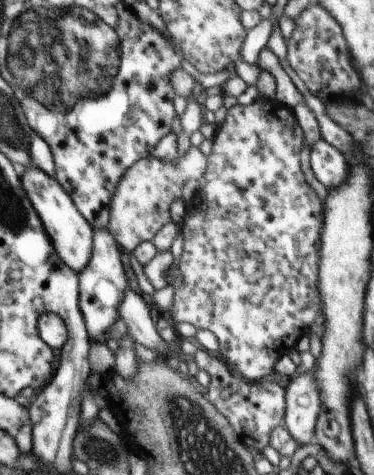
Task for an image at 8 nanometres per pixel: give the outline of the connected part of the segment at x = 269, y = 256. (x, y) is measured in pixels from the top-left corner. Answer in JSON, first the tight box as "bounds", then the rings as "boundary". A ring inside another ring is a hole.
{"bounds":[169,97,323,381],"boundary":[[[258,97],[249,105],[237,104],[228,110],[227,120],[218,126],[213,138],[213,150],[207,156],[205,175],[198,179],[200,187],[196,195],[188,202],[183,218],[181,236],[183,236],[183,254],[178,272],[183,276],[183,286],[175,289],[173,304],[169,308],[171,320],[174,325],[187,322],[196,329],[209,330],[215,334],[219,344],[222,360],[237,372],[237,376],[247,381],[265,379],[274,370],[277,360],[289,355],[297,347],[303,336],[309,335],[311,324],[317,318],[320,310],[321,298],[318,290],[318,263],[320,254],[317,254],[317,238],[319,238],[323,225],[323,206],[314,189],[306,182],[306,177],[301,170],[300,150],[304,142],[304,132],[294,116],[294,112],[277,100],[268,100]]]}

